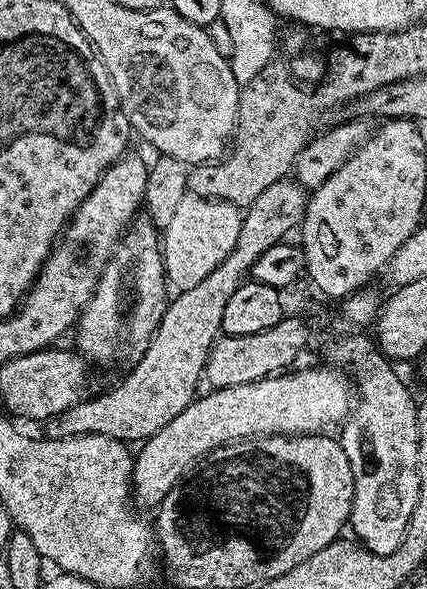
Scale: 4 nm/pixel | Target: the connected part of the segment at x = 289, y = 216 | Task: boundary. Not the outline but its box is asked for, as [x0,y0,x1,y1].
[44,178,308,442]

